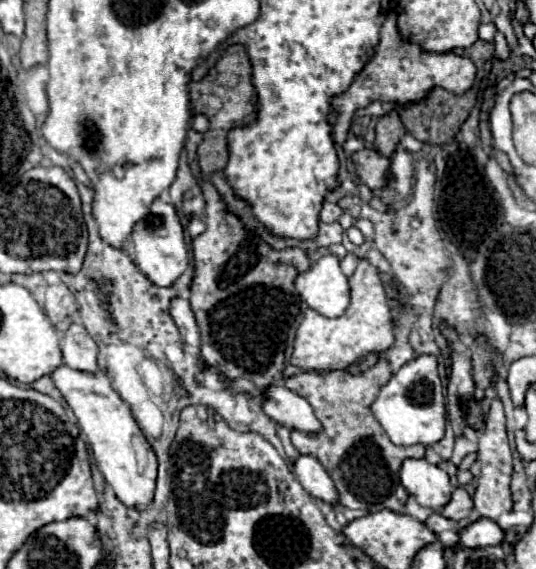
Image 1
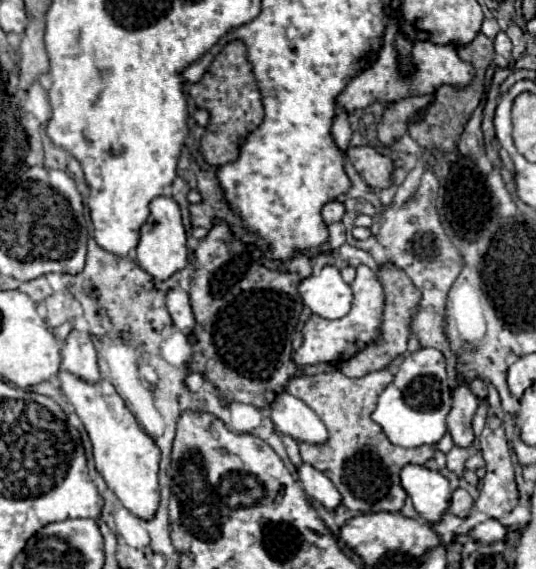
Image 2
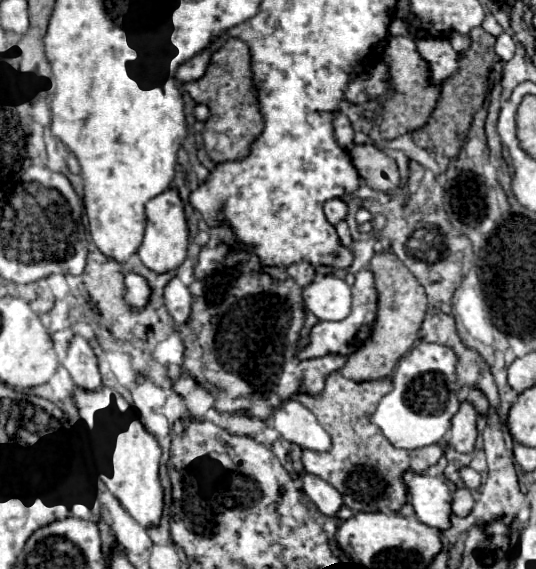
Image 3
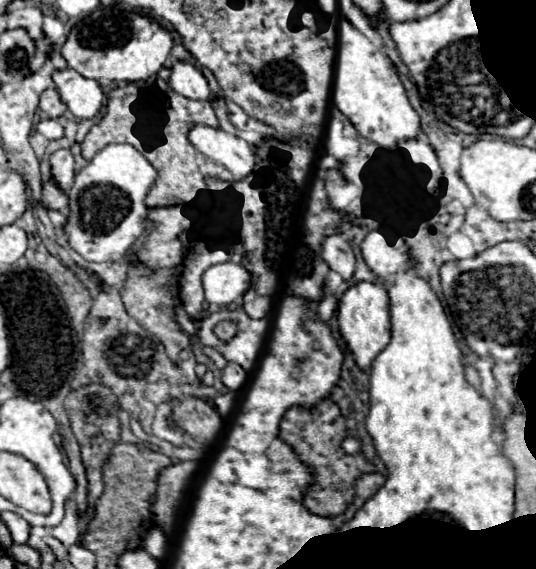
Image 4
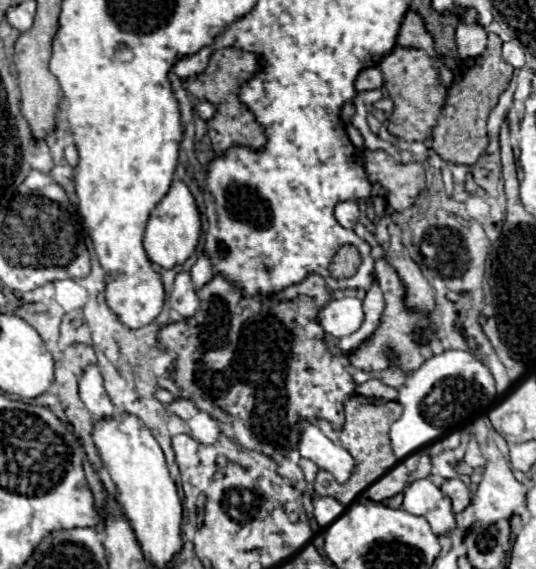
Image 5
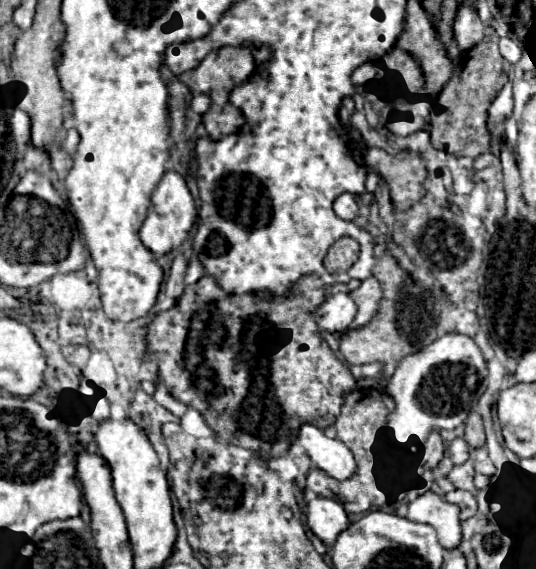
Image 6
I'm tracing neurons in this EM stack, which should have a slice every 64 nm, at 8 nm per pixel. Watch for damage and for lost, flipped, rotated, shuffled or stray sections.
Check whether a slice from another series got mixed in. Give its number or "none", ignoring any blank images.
none

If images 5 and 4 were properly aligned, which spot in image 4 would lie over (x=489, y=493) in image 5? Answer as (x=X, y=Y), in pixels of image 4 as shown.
(x=18, y=110)

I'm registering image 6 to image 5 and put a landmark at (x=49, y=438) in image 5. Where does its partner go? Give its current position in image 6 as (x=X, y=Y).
(x=44, y=432)

